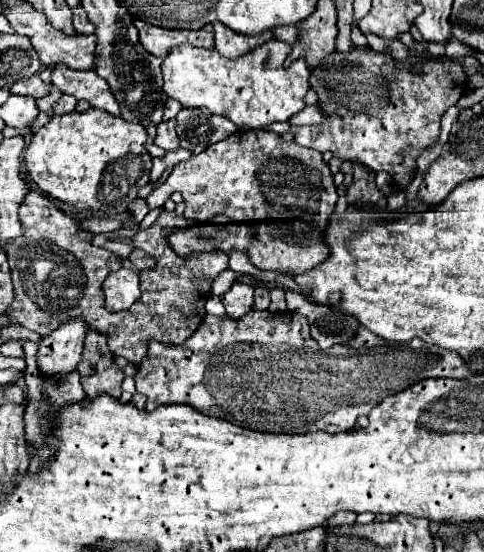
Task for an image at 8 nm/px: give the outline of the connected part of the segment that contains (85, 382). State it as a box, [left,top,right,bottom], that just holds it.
[80,365,124,399]

